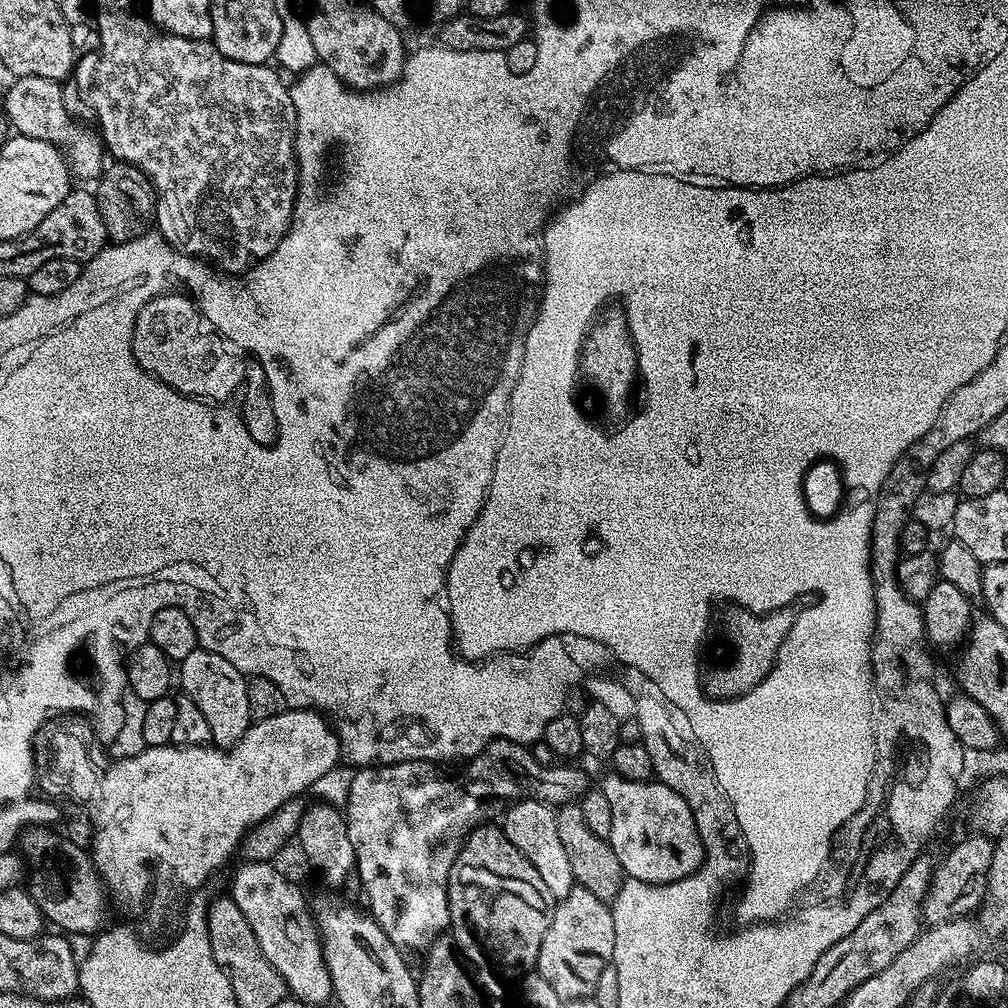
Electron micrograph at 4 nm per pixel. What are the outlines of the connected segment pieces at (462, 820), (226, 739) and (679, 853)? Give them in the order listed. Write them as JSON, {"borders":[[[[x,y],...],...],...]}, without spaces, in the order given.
{"borders":[[[[411,760],[410,762],[382,764],[359,769],[356,772],[354,783],[350,786],[350,798],[346,805],[348,833],[350,834],[350,842],[354,846],[354,854],[356,855],[356,874],[359,887],[361,889],[364,887],[364,896],[368,899],[368,905],[366,905],[367,911],[370,913],[372,919],[378,922],[378,926],[382,926],[386,938],[390,938],[390,942],[394,942],[397,948],[401,950],[409,950],[408,948],[427,949],[433,940],[449,931],[452,923],[450,906],[448,905],[448,879],[450,878],[450,870],[454,866],[456,856],[460,852],[460,847],[464,845],[464,841],[468,839],[468,836],[473,830],[480,827],[482,821],[485,819],[484,808],[480,805],[483,804],[481,797],[472,796],[459,783],[456,785],[451,784],[448,780],[443,780],[432,768],[435,767],[431,763],[423,760]]],[[[199,646],[191,651],[178,664],[178,686],[185,697],[198,706],[212,735],[211,743],[225,750],[232,748],[246,734],[249,724],[253,723],[250,714],[250,701],[246,699],[248,680],[243,672],[234,670],[234,666],[220,654],[206,651]]],[[[617,772],[607,775],[602,785],[606,802],[610,802],[612,832],[607,842],[618,854],[625,877],[647,884],[669,884],[697,872],[704,864],[704,844],[683,798],[656,778],[630,782]]]]}

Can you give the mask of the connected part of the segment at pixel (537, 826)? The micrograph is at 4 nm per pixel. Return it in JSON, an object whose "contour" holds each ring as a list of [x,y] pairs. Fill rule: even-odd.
{"contour":[[[518,800],[511,805],[512,808],[504,816],[502,827],[506,838],[518,846],[518,850],[538,870],[538,875],[542,878],[542,883],[546,885],[546,890],[550,890],[553,901],[560,901],[570,894],[570,890],[577,887],[574,878],[574,870],[570,870],[570,861],[566,855],[566,849],[562,847],[562,842],[558,838],[558,826],[556,825],[556,813],[553,805],[543,804],[541,800]]]}

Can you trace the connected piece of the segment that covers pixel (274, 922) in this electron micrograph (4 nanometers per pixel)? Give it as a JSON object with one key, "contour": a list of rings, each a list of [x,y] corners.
{"contour":[[[244,862],[239,865],[241,868],[232,876],[232,889],[230,895],[232,901],[238,906],[238,910],[242,910],[242,914],[246,914],[246,922],[250,922],[250,930],[254,930],[254,938],[258,938],[258,946],[262,950],[262,954],[266,958],[266,962],[270,962],[270,966],[274,966],[274,970],[278,970],[278,974],[284,979],[284,985],[288,987],[289,993],[295,999],[306,1002],[310,1006],[316,1004],[324,1004],[327,1000],[333,999],[332,983],[330,982],[330,970],[324,961],[324,951],[320,945],[320,934],[316,930],[316,921],[310,906],[304,902],[304,896],[279,872],[272,862]]]}

